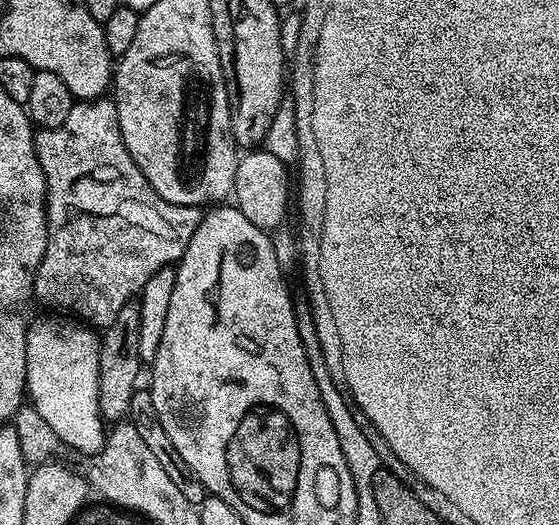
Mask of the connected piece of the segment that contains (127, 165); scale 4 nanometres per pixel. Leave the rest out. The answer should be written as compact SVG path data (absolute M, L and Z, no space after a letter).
M110 97L76 101L68 118L65 119L65 124L61 124L61 128L39 130L36 133L35 151L39 157L41 172L45 176L47 185L47 247L45 256L35 273L35 298L43 301L47 306L52 306L55 309L52 311L66 312L92 327L105 328L109 324L113 324L117 312L121 312L121 308L125 308L125 304L138 295L145 280L149 280L149 276L153 276L153 272L157 272L162 266L178 263L189 240L193 240L193 232L197 232L197 224L201 217L200 207L169 204L161 196L157 196L157 192L151 187L149 180L145 180L141 168L137 168L133 156L129 156L129 148L125 148L125 140L121 136L121 128L117 120L117 108Z

